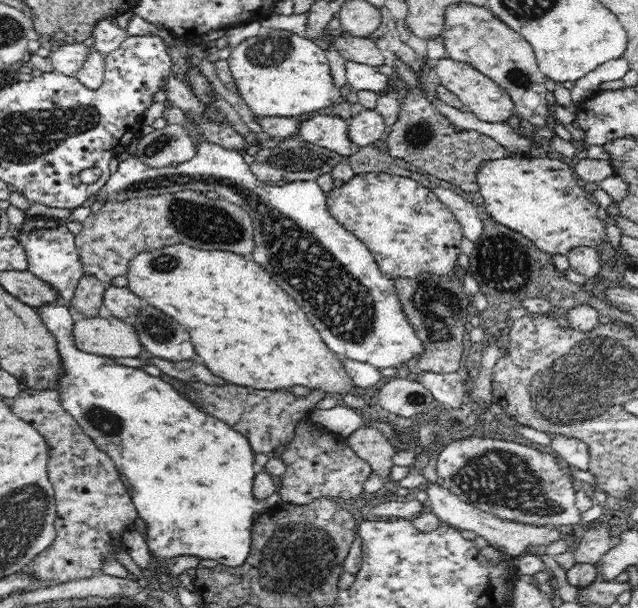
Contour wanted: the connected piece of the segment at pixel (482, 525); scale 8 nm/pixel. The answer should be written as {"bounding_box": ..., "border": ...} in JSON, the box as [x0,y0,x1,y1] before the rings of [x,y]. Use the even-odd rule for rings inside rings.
{"bounding_box":[425,481,559,558],"border":[[[428,481],[425,488],[427,499],[425,504],[427,510],[435,514],[442,524],[449,525],[458,530],[471,530],[476,535],[479,535],[489,541],[490,545],[499,545],[505,548],[506,553],[513,558],[522,554],[526,546],[529,544],[547,545],[551,544],[553,540],[559,540],[559,532],[547,526],[531,526],[519,524],[518,522],[509,522],[508,520],[499,520],[496,516],[483,512],[477,508],[473,508],[470,504],[463,502],[456,494],[453,494],[444,484],[439,485]]]}

